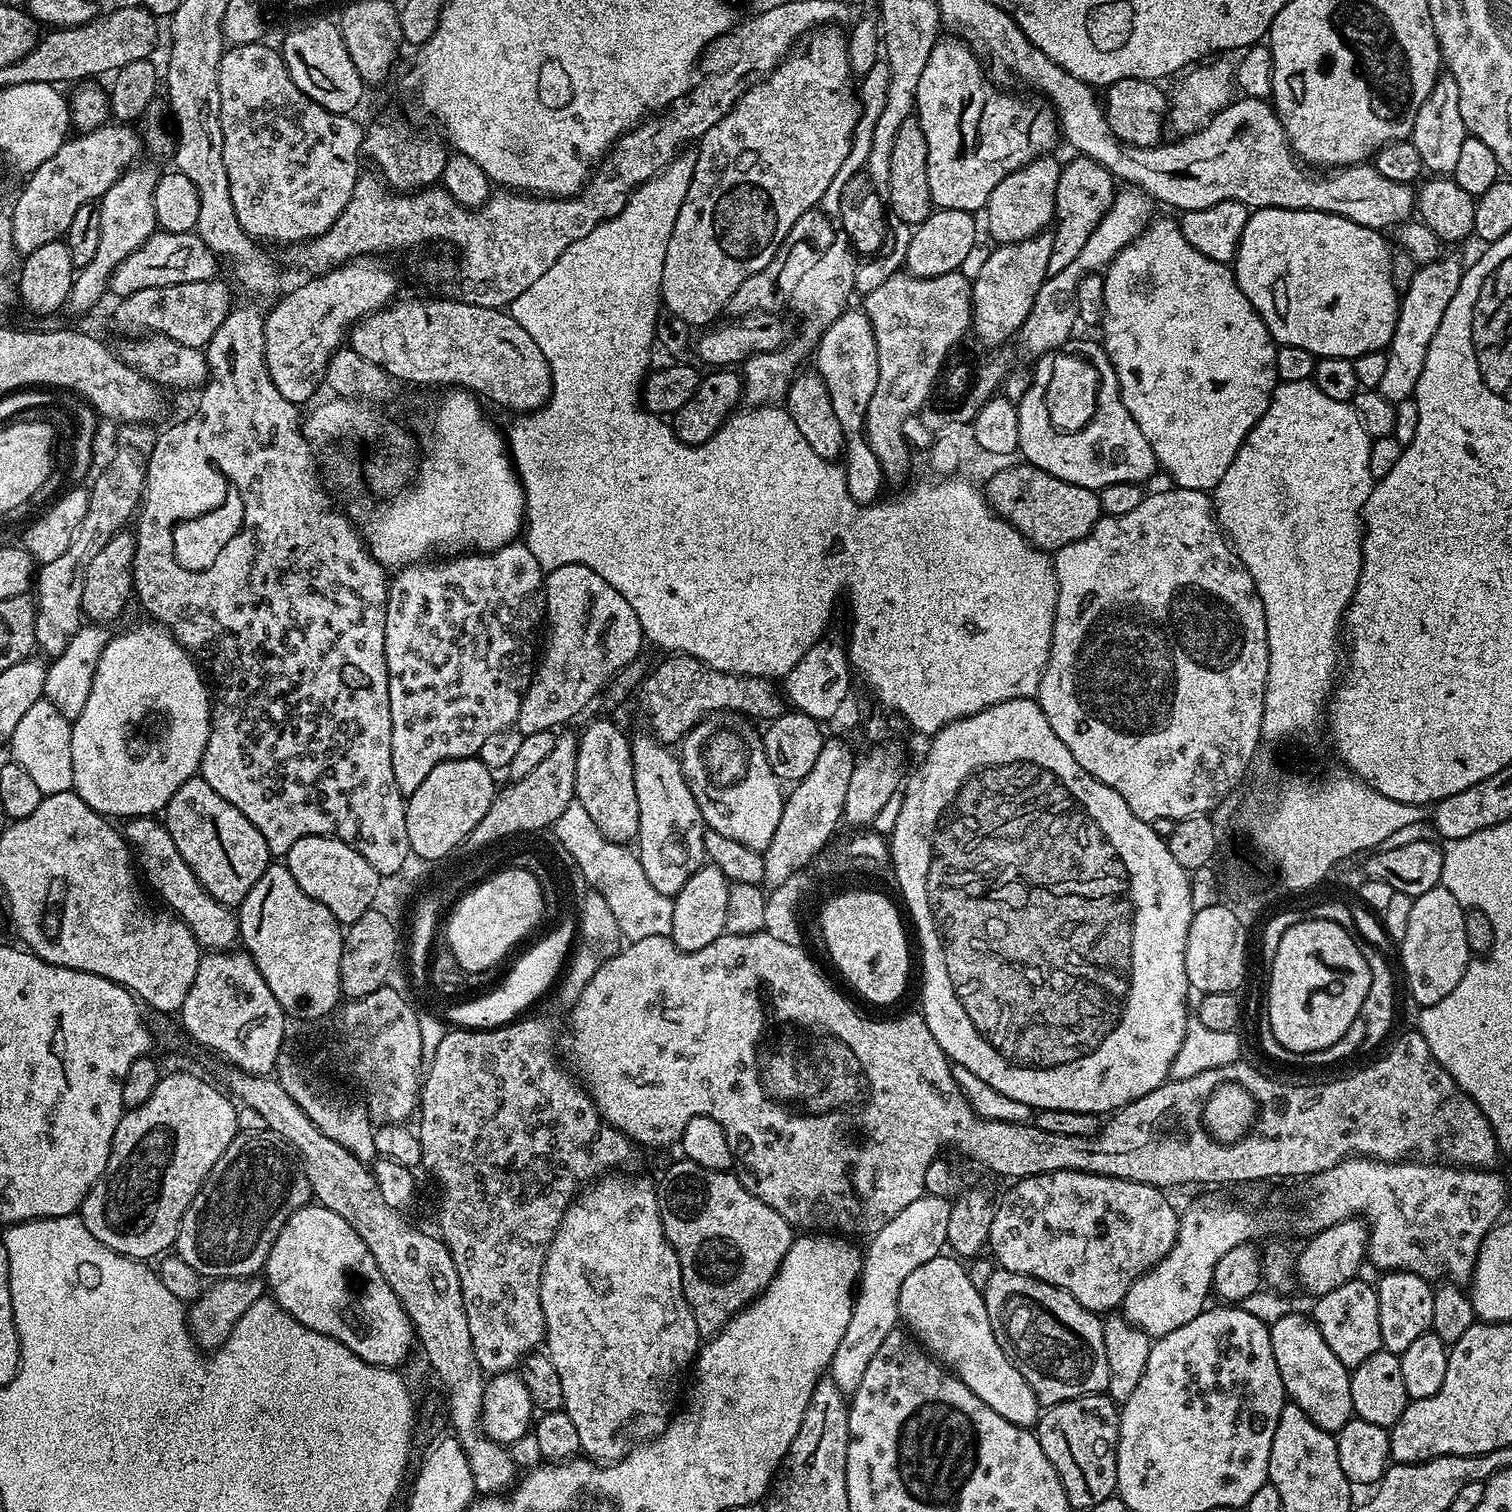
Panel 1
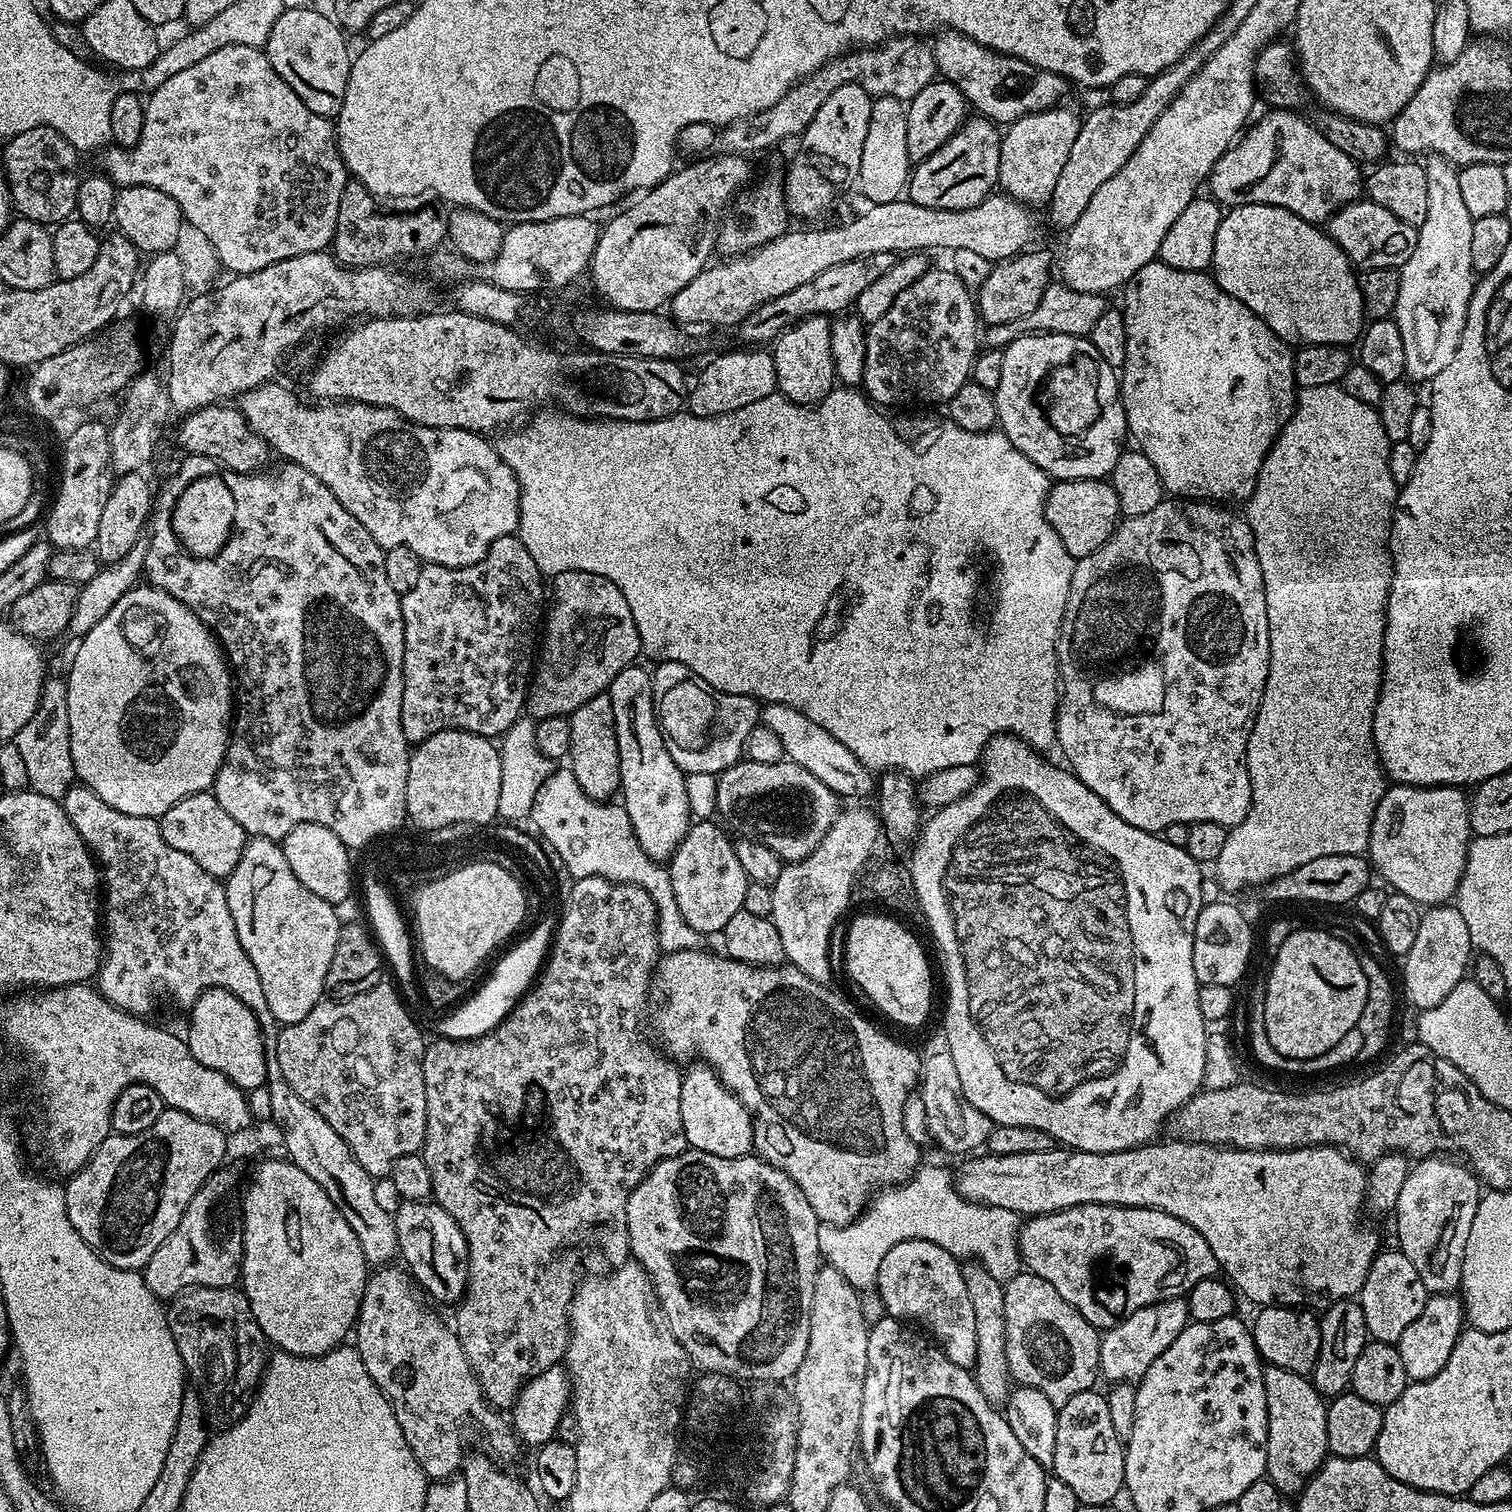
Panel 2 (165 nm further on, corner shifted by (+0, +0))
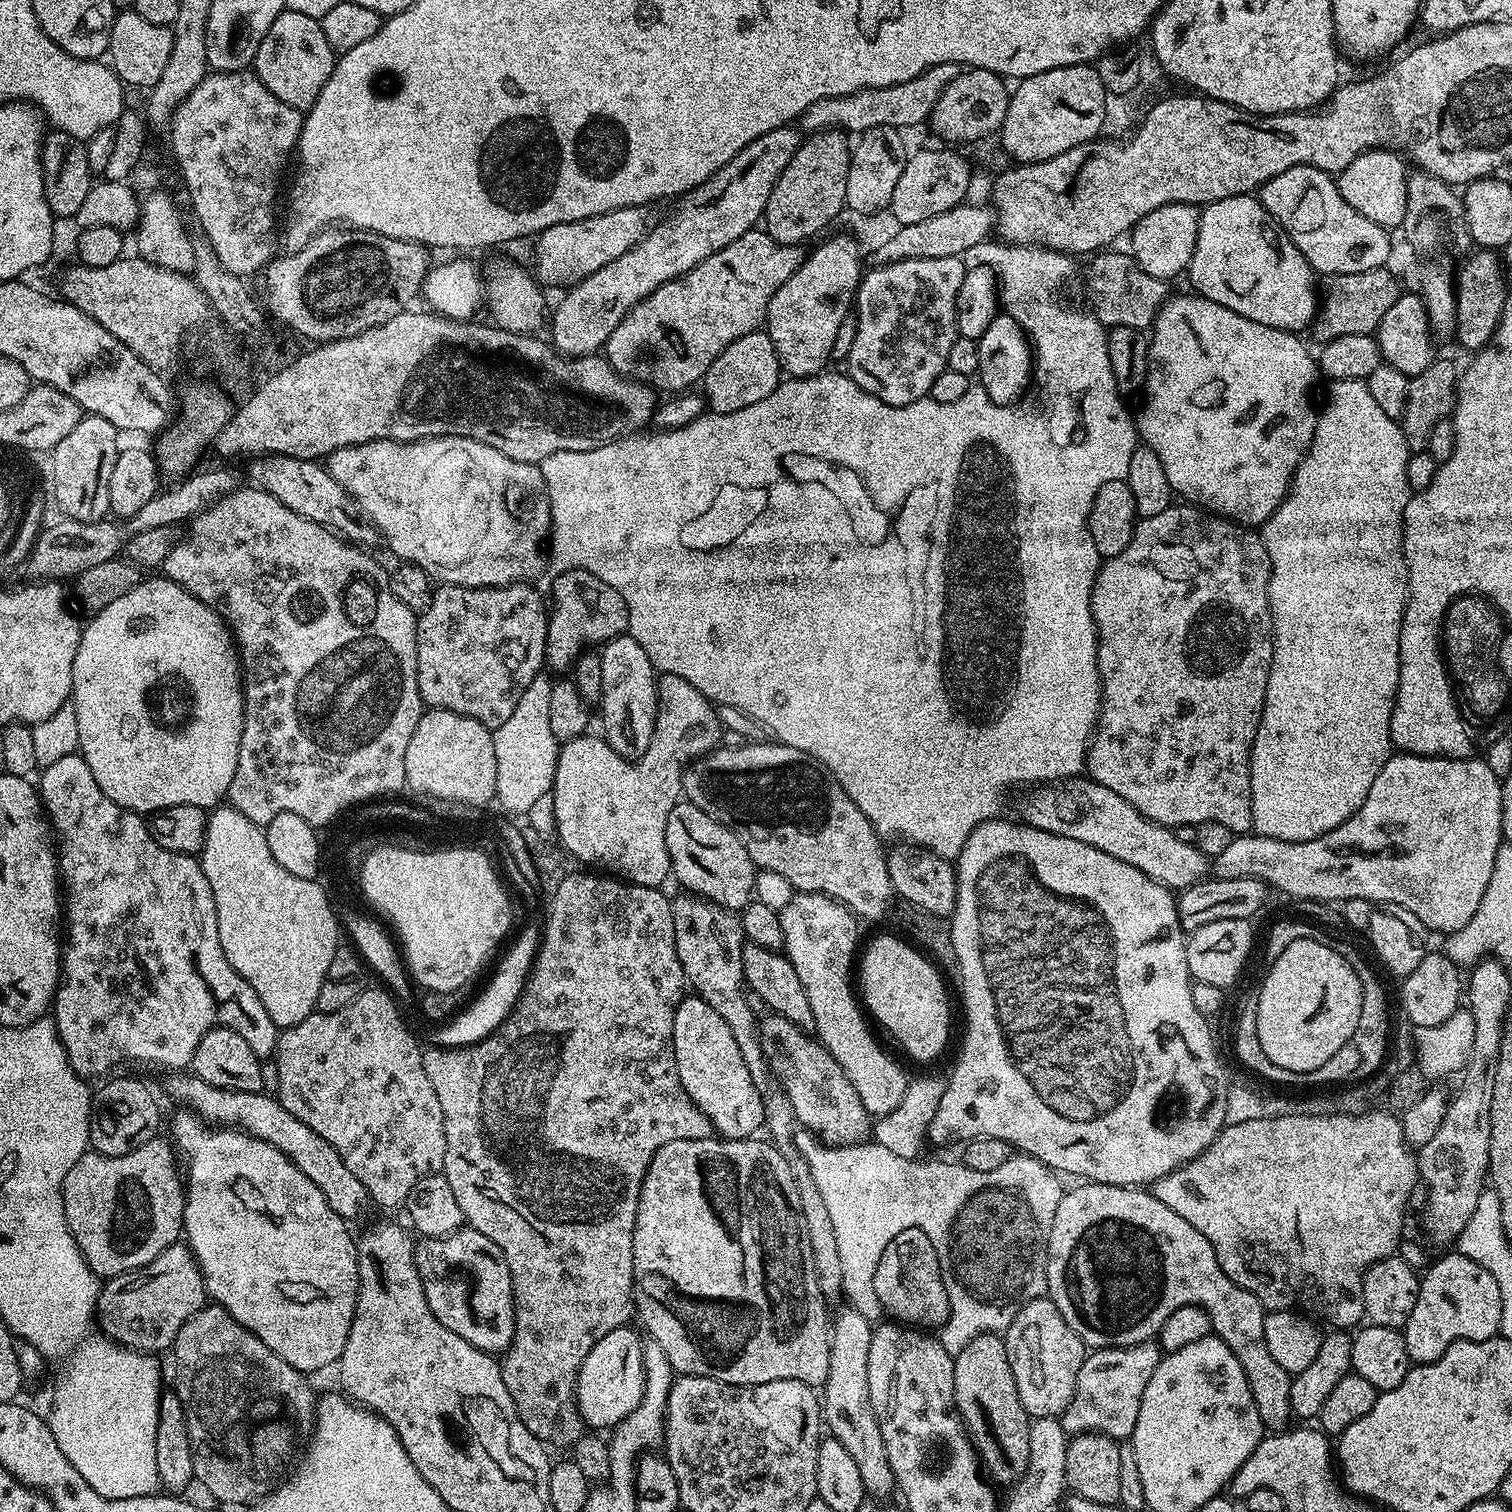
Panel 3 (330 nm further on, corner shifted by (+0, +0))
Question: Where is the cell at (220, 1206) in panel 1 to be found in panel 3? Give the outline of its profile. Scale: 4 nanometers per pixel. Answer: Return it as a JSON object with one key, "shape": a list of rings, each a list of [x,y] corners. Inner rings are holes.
{"shape":[[[177,1242],[162,1250],[162,1254],[158,1254],[158,1258],[154,1258],[146,1266],[105,1279],[96,1303],[96,1319],[100,1331],[109,1340],[122,1344],[133,1352],[160,1354],[163,1348],[164,1351],[171,1349],[178,1330],[182,1330],[182,1326],[186,1326],[186,1322],[194,1314],[198,1314],[200,1308],[205,1307],[207,1300],[208,1291],[204,1288],[204,1279],[191,1248],[187,1243]]]}

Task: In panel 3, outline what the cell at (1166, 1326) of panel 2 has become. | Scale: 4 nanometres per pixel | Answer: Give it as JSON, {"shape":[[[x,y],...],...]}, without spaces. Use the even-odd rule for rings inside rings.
{"shape":[[[1145,1342],[1126,1346],[1125,1348],[1098,1348],[1089,1351],[1082,1362],[1082,1370],[1078,1370],[1078,1382],[1074,1390],[1074,1398],[1059,1422],[1066,1429],[1069,1437],[1079,1436],[1082,1432],[1100,1432],[1103,1436],[1111,1436],[1117,1442],[1129,1439],[1138,1422],[1138,1406],[1142,1402],[1142,1393],[1150,1383],[1150,1377],[1158,1366],[1162,1355],[1159,1343]]]}

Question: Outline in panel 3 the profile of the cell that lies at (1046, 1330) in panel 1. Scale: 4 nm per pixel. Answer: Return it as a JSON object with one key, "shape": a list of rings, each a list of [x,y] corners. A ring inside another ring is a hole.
{"shape":[[[1047,1298],[1031,1300],[1018,1310],[1014,1322],[1003,1333],[1004,1345],[1012,1357],[1012,1369],[1018,1386],[1018,1398],[1029,1417],[1061,1417],[1074,1398],[1078,1370],[1086,1355],[1086,1345],[1066,1326],[1066,1318],[1058,1314],[1058,1306]]]}

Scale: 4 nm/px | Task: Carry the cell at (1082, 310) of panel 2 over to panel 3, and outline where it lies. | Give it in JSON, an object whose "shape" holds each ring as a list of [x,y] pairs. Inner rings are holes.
{"shape":[[[1116,250],[1101,251],[1093,259],[1097,260],[1093,262],[1092,273],[1088,276],[1088,284],[1092,287],[1090,311],[1108,328],[1130,326],[1141,330],[1151,329],[1160,307],[1169,299],[1169,281],[1146,274],[1146,270],[1142,270],[1142,266],[1138,266],[1138,262],[1127,251],[1112,251]]]}

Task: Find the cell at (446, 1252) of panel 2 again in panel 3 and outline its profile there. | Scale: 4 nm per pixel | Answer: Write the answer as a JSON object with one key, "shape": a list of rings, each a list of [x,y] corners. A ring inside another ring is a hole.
{"shape":[[[470,1227],[459,1228],[448,1236],[425,1236],[417,1239],[414,1244],[418,1274],[424,1283],[426,1302],[446,1326],[446,1330],[454,1330],[458,1338],[466,1338],[470,1346],[489,1354],[503,1354],[510,1346],[516,1333],[516,1315],[514,1314],[514,1298],[512,1297],[512,1279],[510,1266],[506,1266],[506,1258],[486,1234]]]}

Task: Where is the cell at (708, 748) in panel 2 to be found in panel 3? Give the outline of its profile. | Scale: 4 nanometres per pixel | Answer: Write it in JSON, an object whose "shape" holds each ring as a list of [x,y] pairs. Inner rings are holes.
{"shape":[[[661,675],[658,680],[656,689],[656,729],[650,738],[650,746],[646,746],[646,754],[635,757],[631,762],[629,757],[618,754],[603,738],[595,740],[592,734],[585,734],[574,738],[573,740],[565,740],[559,745],[557,754],[557,770],[554,774],[554,780],[551,788],[551,796],[554,804],[554,818],[556,819],[556,827],[554,831],[559,847],[576,860],[581,860],[581,865],[591,866],[596,870],[603,870],[608,874],[615,874],[619,879],[630,884],[641,884],[647,888],[660,888],[664,879],[669,879],[672,871],[672,863],[670,862],[670,854],[666,850],[666,818],[670,818],[670,810],[674,810],[676,804],[681,803],[682,789],[684,787],[684,769],[693,758],[703,756],[717,747],[722,740],[722,727],[720,725],[720,716],[714,707],[713,701],[708,700],[698,690],[694,690],[694,686],[690,686],[690,682],[686,682],[686,678],[678,678],[677,676]]]}

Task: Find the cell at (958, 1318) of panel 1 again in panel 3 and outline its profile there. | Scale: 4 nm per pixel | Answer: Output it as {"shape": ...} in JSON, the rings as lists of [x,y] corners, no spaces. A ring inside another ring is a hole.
{"shape":[[[911,1228],[902,1230],[902,1234],[891,1237],[876,1260],[876,1269],[872,1272],[872,1292],[876,1300],[889,1312],[893,1321],[905,1326],[915,1326],[920,1330],[936,1330],[948,1320],[950,1302],[946,1298],[946,1286],[942,1282],[942,1270],[938,1266],[938,1254],[922,1230]]]}

